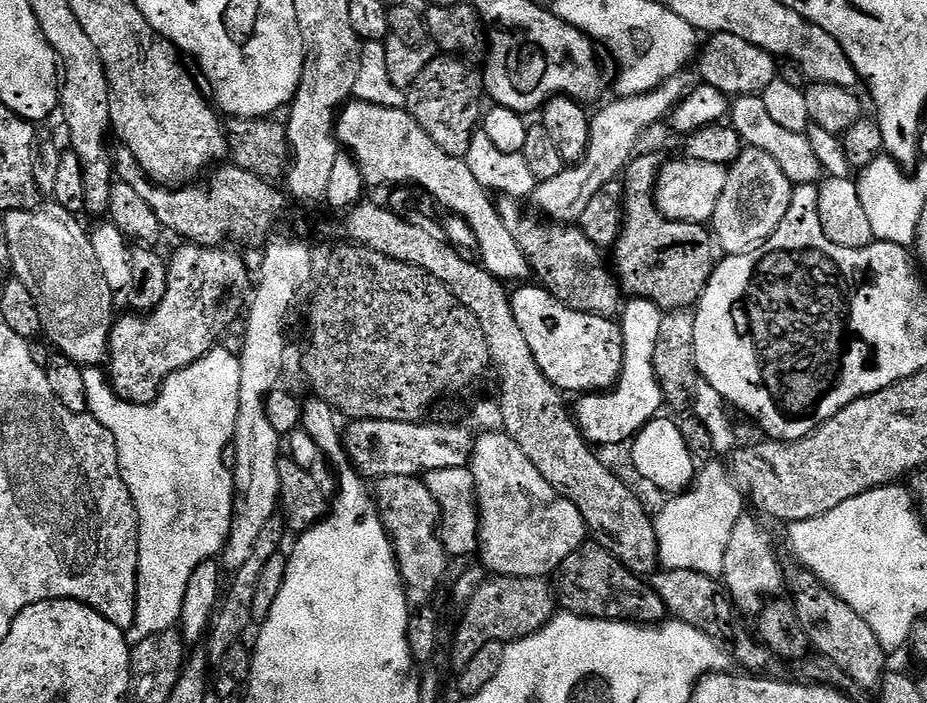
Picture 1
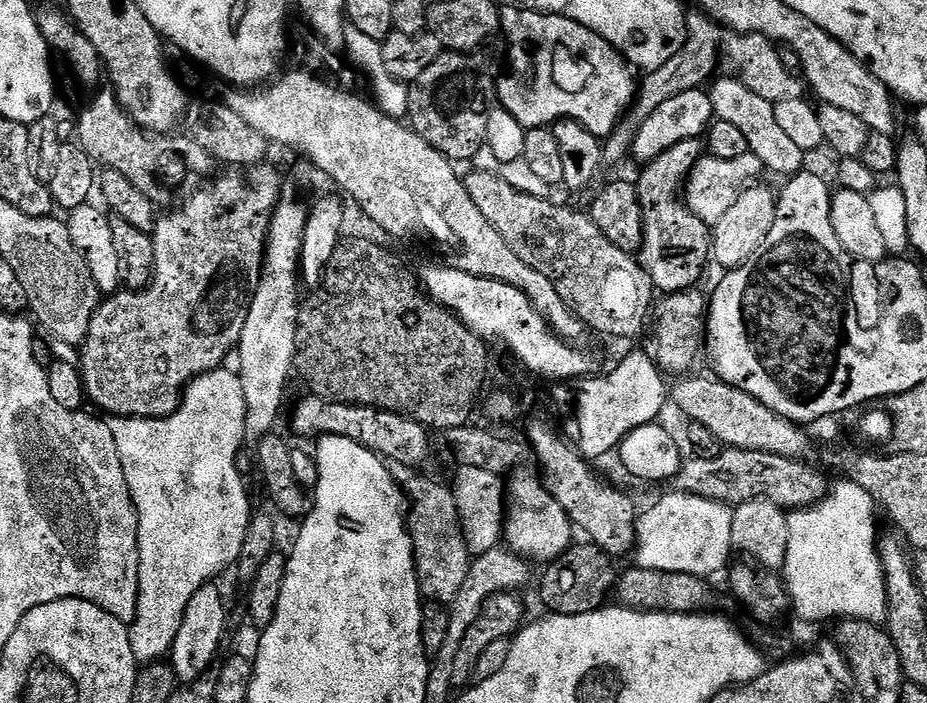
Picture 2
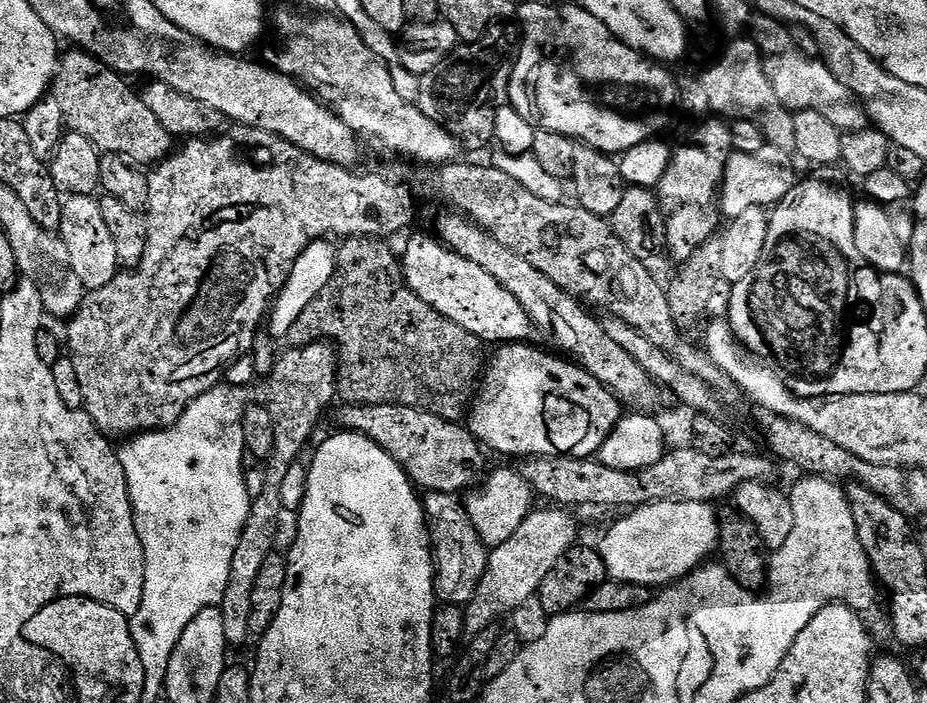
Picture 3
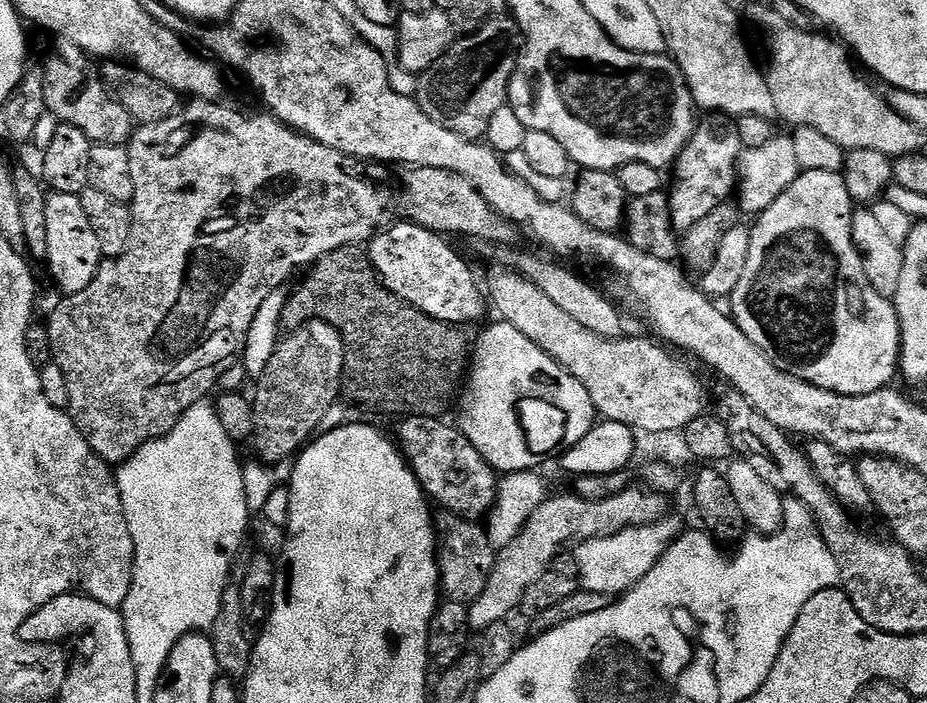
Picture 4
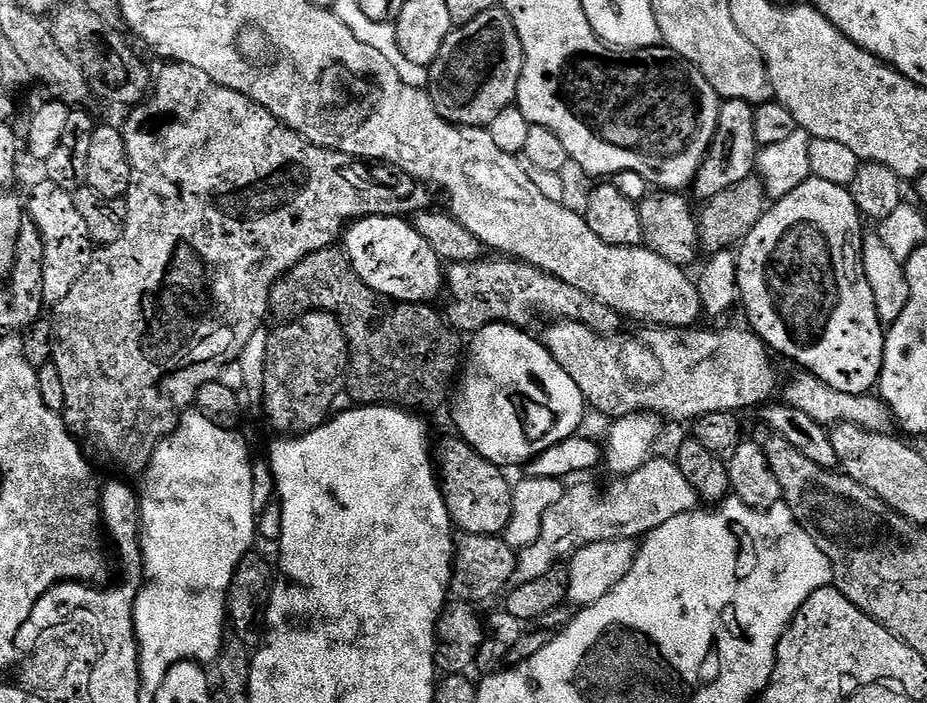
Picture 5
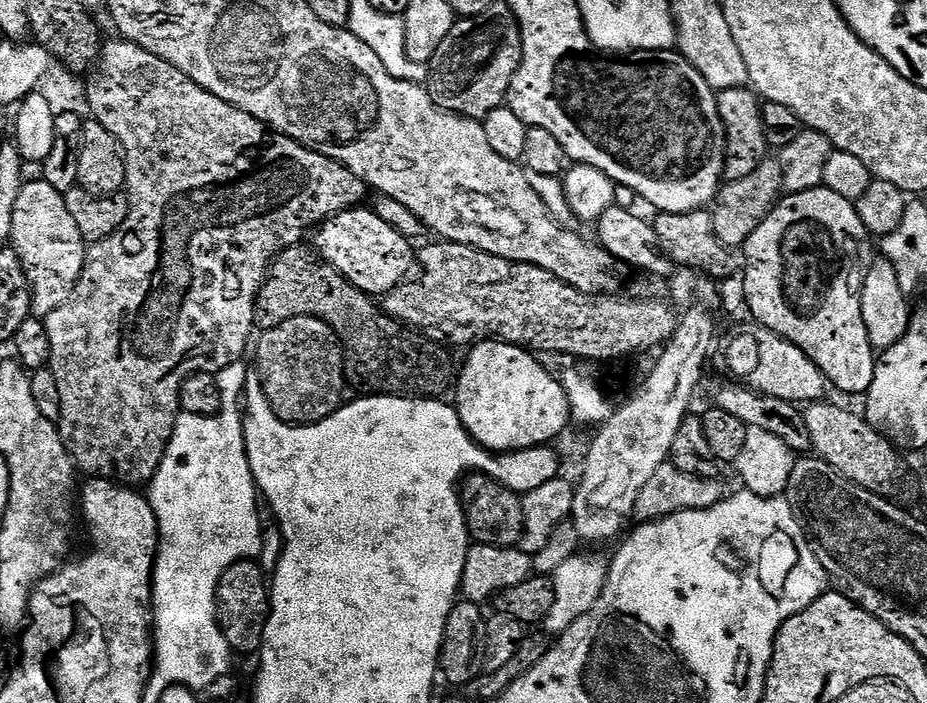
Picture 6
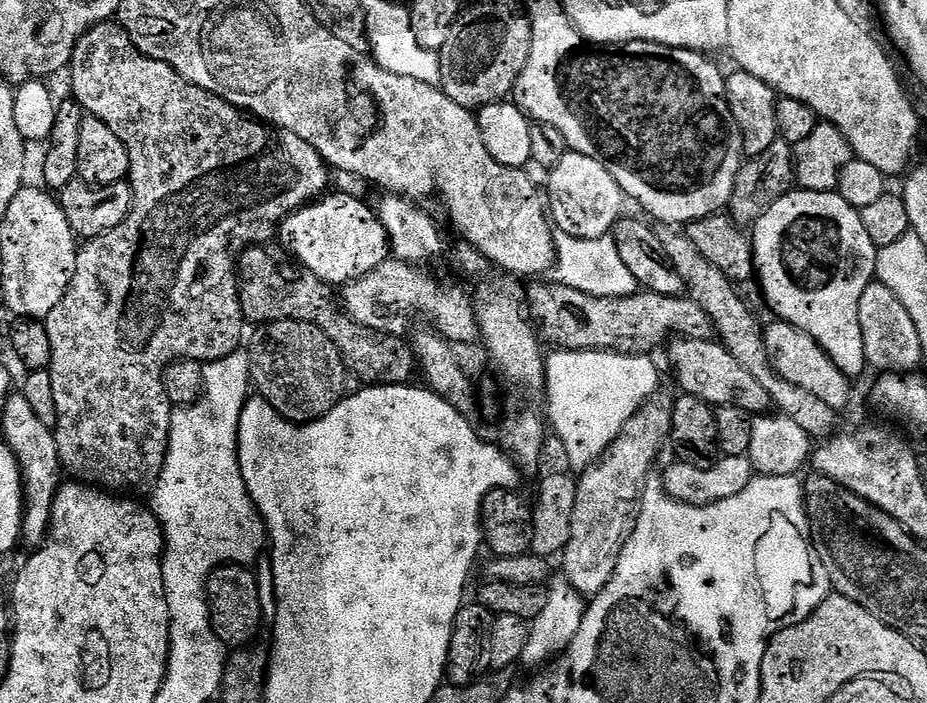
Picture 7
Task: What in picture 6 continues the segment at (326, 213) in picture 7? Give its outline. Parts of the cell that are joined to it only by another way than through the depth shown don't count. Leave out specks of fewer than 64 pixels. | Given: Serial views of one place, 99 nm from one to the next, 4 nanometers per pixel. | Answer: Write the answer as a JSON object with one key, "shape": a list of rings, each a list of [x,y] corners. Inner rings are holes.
{"shape":[[[357,206],[349,208],[347,212],[339,212],[319,225],[315,236],[315,251],[324,257],[324,261],[373,298],[393,292],[409,279],[408,271],[411,268],[413,271],[414,248],[412,252],[410,240],[392,225],[382,222],[367,207]]]}

